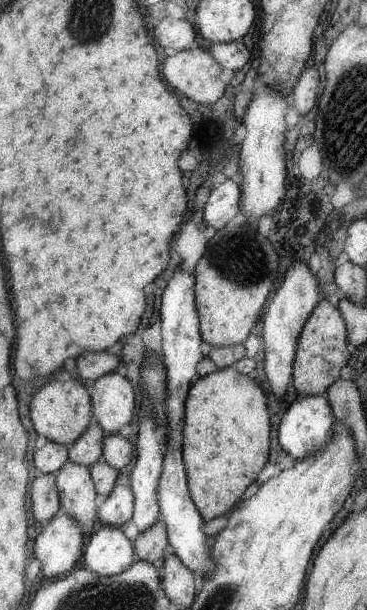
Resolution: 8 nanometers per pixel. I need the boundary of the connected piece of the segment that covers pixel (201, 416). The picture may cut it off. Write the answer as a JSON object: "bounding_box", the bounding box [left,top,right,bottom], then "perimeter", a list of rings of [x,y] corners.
{"bounding_box":[183,343,271,522],"perimeter":[[[243,343],[213,346],[208,357],[218,369],[191,385],[184,407],[187,433],[183,433],[187,437],[183,441],[183,457],[187,457],[187,473],[191,473],[190,495],[206,522],[228,515],[237,505],[255,475],[265,467],[271,439],[263,389],[232,367],[246,357]]]}

